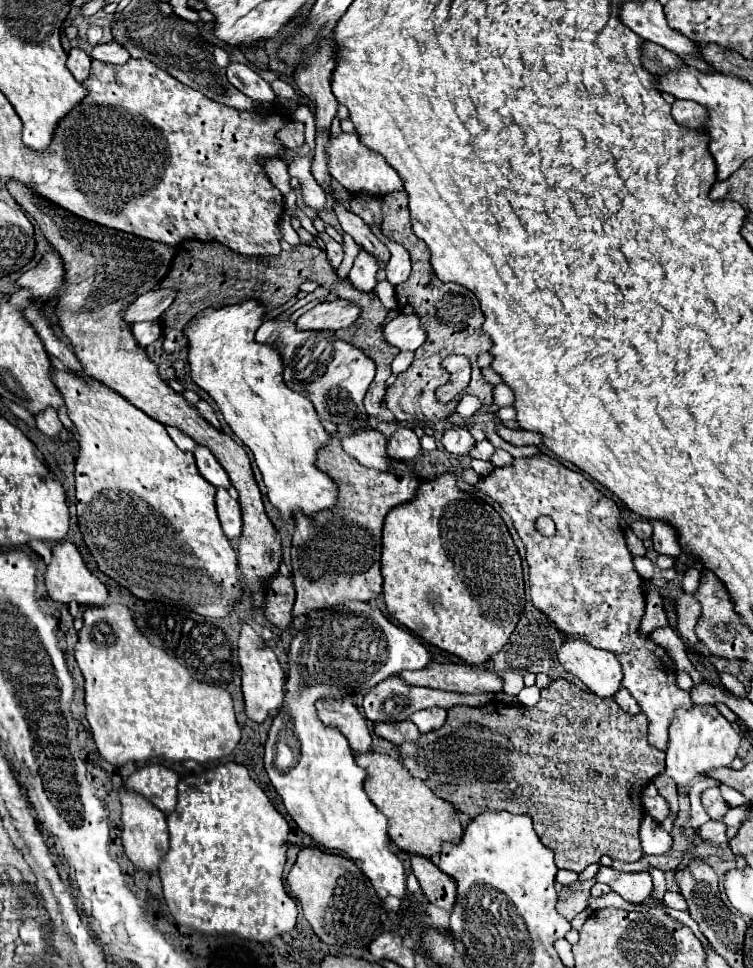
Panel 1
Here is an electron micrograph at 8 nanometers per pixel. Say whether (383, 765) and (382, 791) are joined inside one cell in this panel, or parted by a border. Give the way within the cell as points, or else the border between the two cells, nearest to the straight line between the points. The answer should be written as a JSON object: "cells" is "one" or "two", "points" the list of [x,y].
{"cells":"one","points":[[379,778]]}

